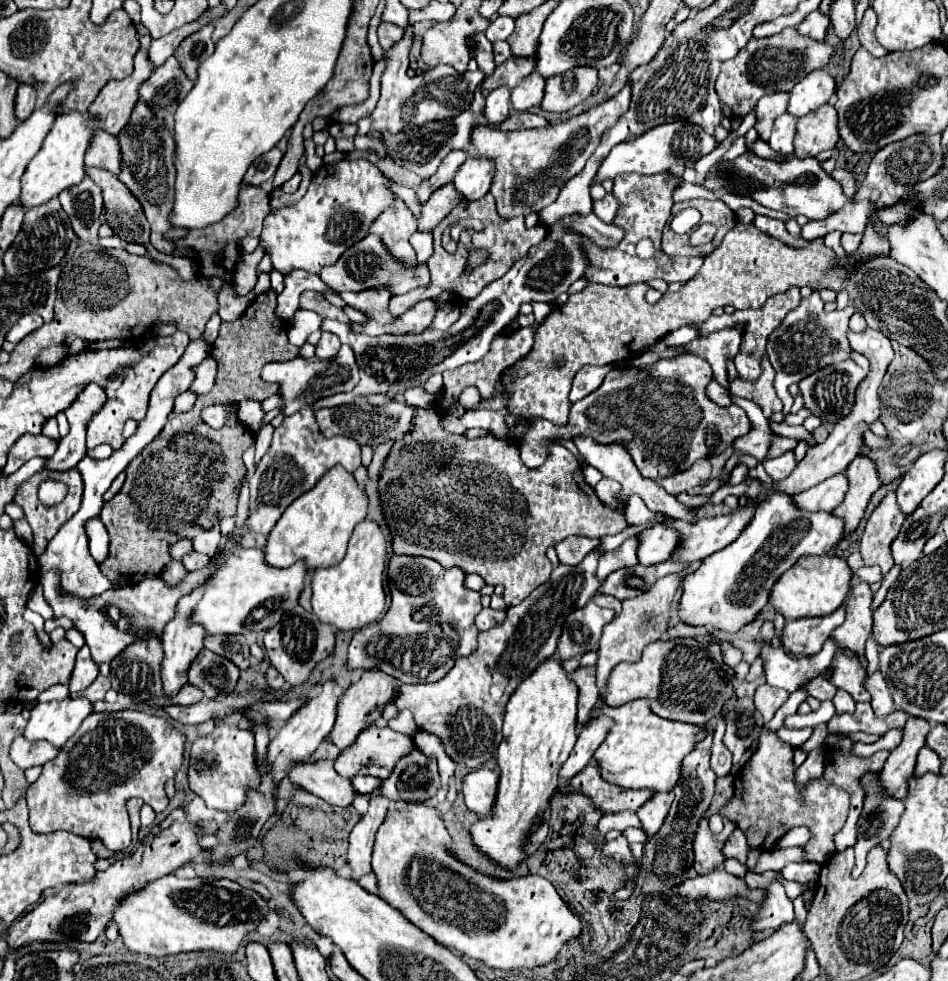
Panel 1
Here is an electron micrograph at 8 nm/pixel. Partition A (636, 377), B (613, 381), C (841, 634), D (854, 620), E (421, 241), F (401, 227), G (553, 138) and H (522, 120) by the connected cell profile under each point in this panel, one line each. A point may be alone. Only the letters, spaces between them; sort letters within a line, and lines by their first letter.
A B
C D
E
F
G
H

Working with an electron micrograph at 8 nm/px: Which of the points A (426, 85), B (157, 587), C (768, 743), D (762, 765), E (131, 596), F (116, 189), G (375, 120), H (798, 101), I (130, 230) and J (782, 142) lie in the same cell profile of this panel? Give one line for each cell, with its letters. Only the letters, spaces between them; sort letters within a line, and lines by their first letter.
A G
B E
C D
F I
H
J

